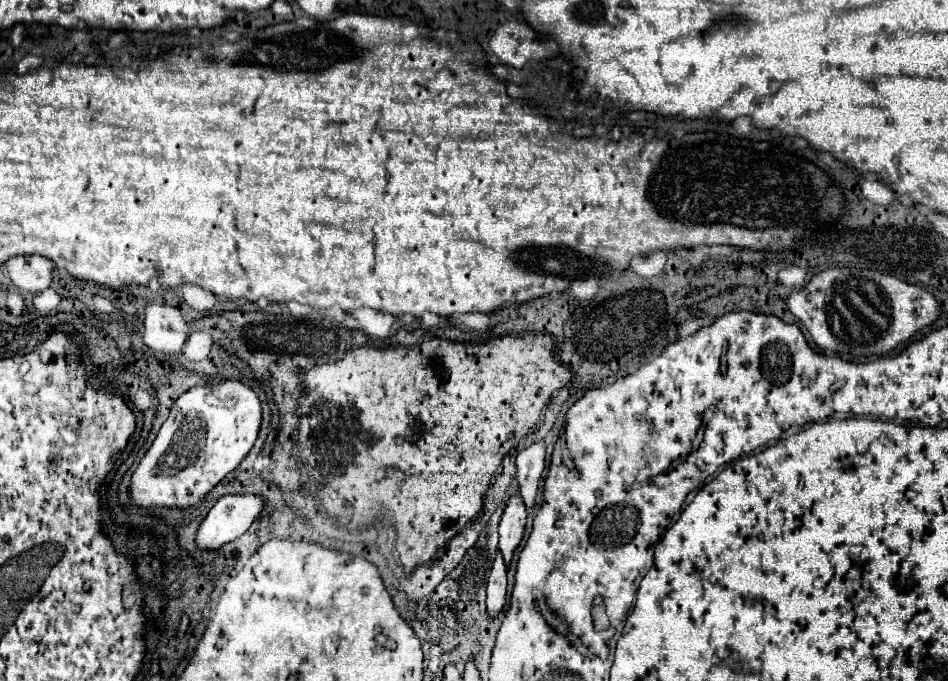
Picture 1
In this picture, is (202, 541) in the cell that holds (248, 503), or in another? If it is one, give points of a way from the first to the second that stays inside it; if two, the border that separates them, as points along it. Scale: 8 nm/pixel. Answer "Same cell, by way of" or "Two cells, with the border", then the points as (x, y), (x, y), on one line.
Same cell, by way of (227, 522)

